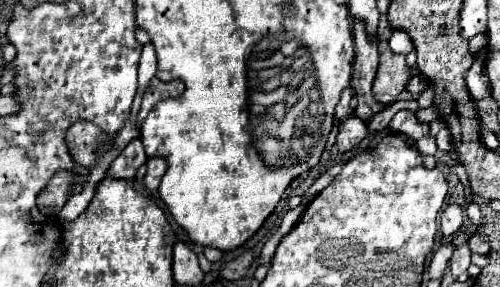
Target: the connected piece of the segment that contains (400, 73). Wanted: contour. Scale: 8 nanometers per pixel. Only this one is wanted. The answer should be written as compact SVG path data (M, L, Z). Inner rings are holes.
M380 41L378 51L380 51L380 65L374 77L372 93L378 103L386 105L396 101L396 97L400 95L400 91L408 81L410 71L406 67L406 57L392 53L388 41Z

